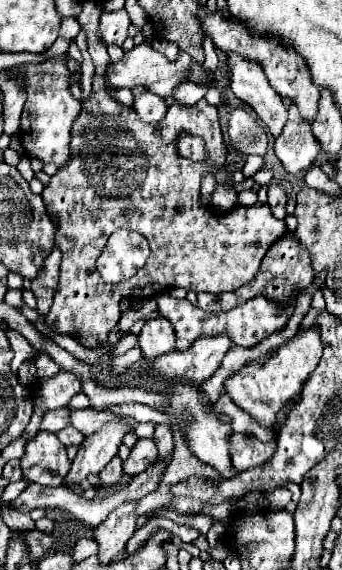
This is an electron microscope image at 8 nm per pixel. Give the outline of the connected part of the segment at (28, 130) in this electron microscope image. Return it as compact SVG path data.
M64 57L48 59L40 65L22 65L24 81L28 83L28 99L22 111L20 123L20 143L28 157L36 157L42 163L54 163L56 167L64 167L70 161L70 131L72 123L80 115L80 101L70 95L70 71L66 69Z

